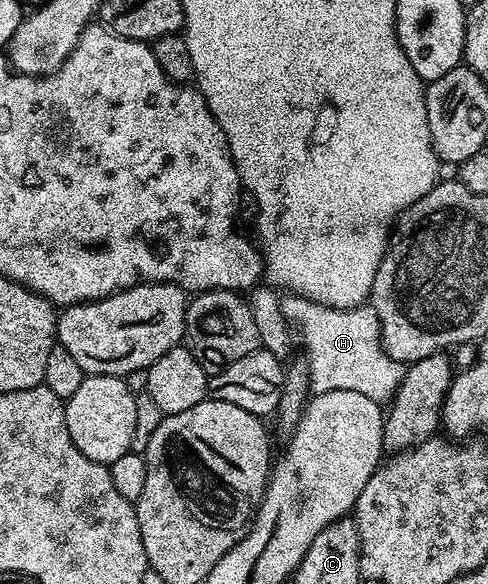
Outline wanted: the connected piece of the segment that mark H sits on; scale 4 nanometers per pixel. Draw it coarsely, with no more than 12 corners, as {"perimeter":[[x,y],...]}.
{"perimeter":[[300,300],[314,394],[356,391],[378,403],[404,366],[381,347],[372,306]]}

